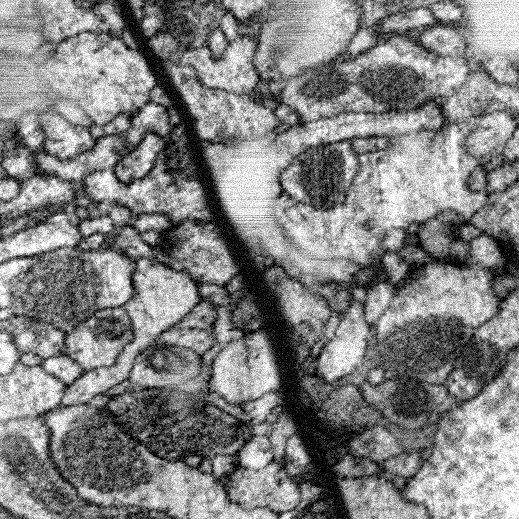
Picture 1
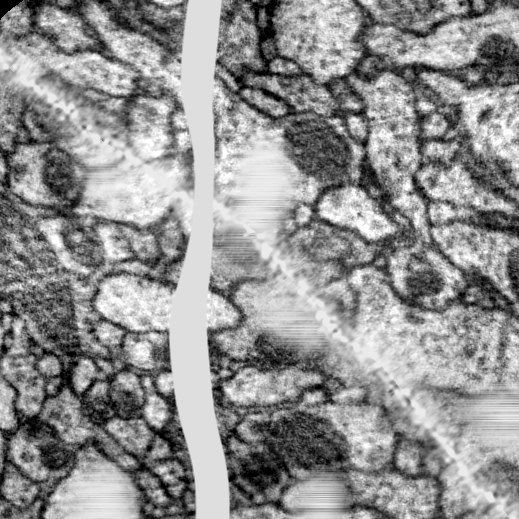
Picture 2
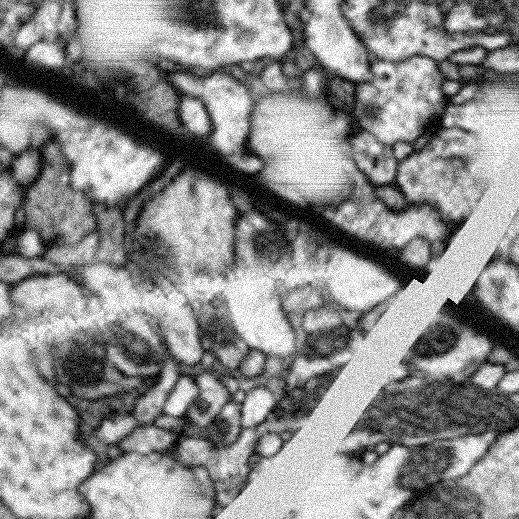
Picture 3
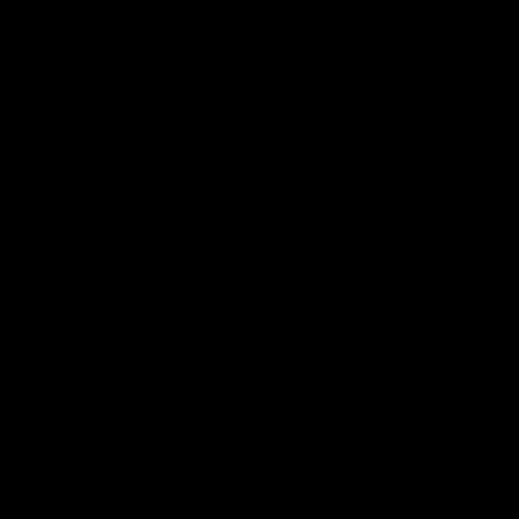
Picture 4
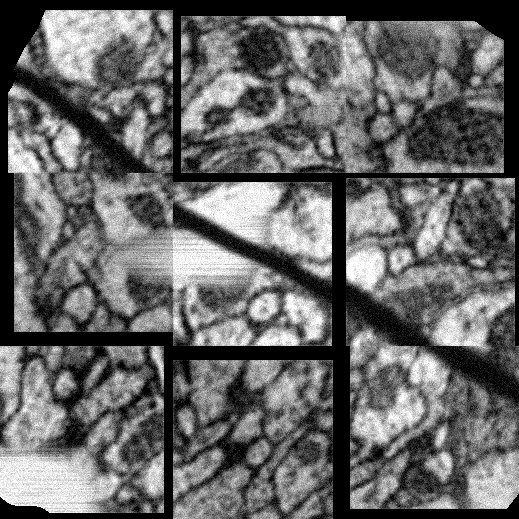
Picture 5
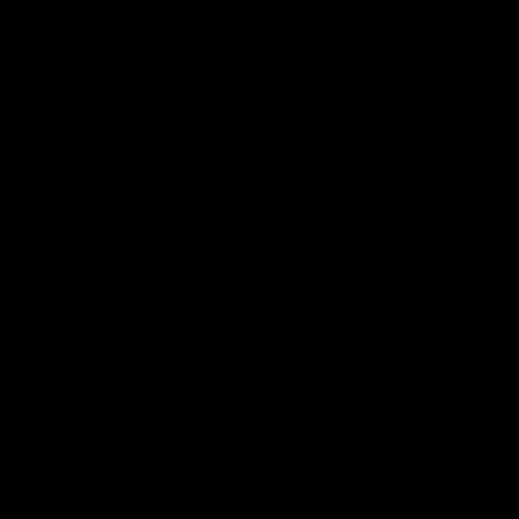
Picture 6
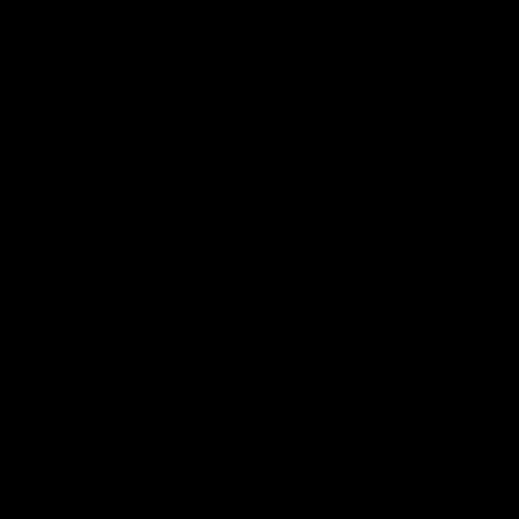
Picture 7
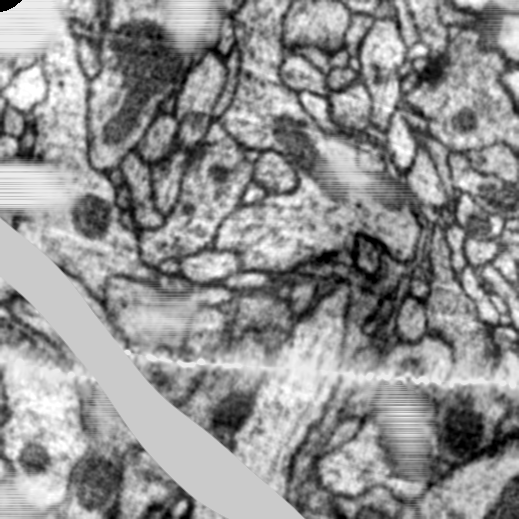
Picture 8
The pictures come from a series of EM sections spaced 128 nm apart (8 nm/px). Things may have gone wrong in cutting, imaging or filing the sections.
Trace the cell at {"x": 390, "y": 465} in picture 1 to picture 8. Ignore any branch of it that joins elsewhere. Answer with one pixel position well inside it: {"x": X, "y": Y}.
{"x": 425, "y": 183}

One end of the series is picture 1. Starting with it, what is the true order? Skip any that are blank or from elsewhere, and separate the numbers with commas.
1, 2, 3, 5, 8

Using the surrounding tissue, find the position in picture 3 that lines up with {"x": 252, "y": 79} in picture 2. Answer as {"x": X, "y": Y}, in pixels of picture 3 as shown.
{"x": 405, "y": 178}

